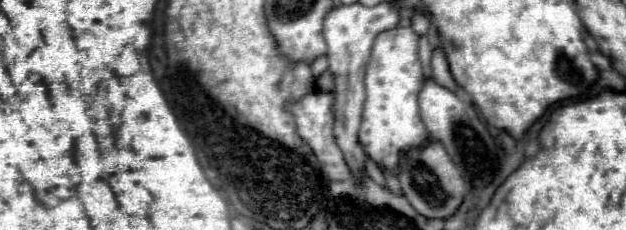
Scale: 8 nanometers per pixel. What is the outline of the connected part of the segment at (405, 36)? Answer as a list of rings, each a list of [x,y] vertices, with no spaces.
[[[396,27],[376,37],[372,45],[370,63],[366,69],[366,101],[362,111],[360,143],[366,155],[388,173],[398,175],[400,153],[410,147],[422,147],[430,139],[418,109],[418,93],[424,83],[422,65],[418,59],[420,35],[412,27]]]

